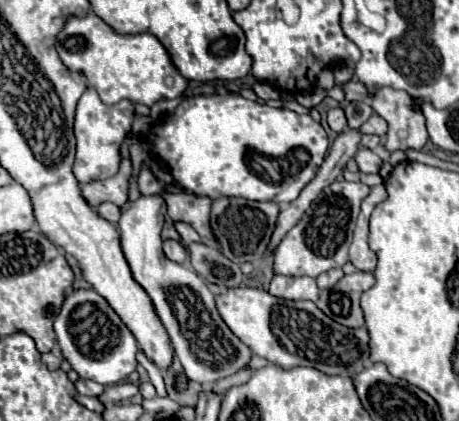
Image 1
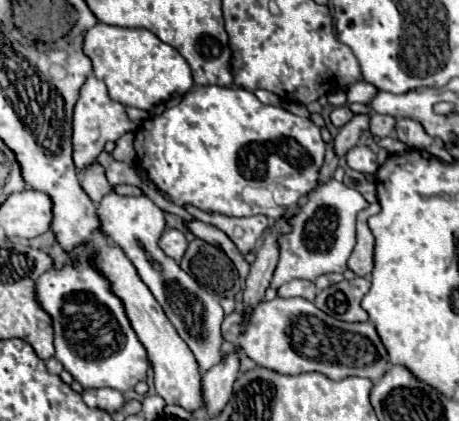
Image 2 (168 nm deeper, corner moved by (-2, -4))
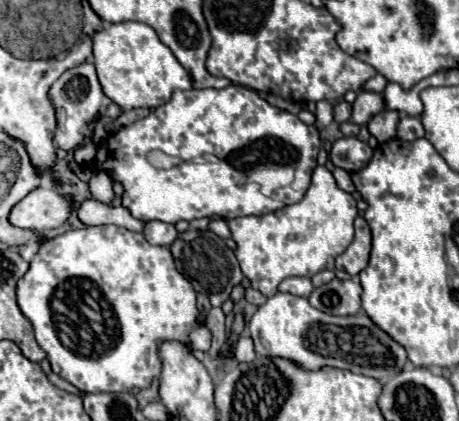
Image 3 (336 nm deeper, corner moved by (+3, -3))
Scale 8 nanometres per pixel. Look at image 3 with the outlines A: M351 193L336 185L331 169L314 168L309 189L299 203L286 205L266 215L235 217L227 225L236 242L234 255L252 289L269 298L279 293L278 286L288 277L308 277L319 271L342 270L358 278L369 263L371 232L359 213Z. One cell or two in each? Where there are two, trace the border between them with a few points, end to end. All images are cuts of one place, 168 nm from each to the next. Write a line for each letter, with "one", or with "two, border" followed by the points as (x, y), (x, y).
A: two, border (359, 213), (352, 223), (354, 230), (353, 238), (334, 260), (335, 269)

